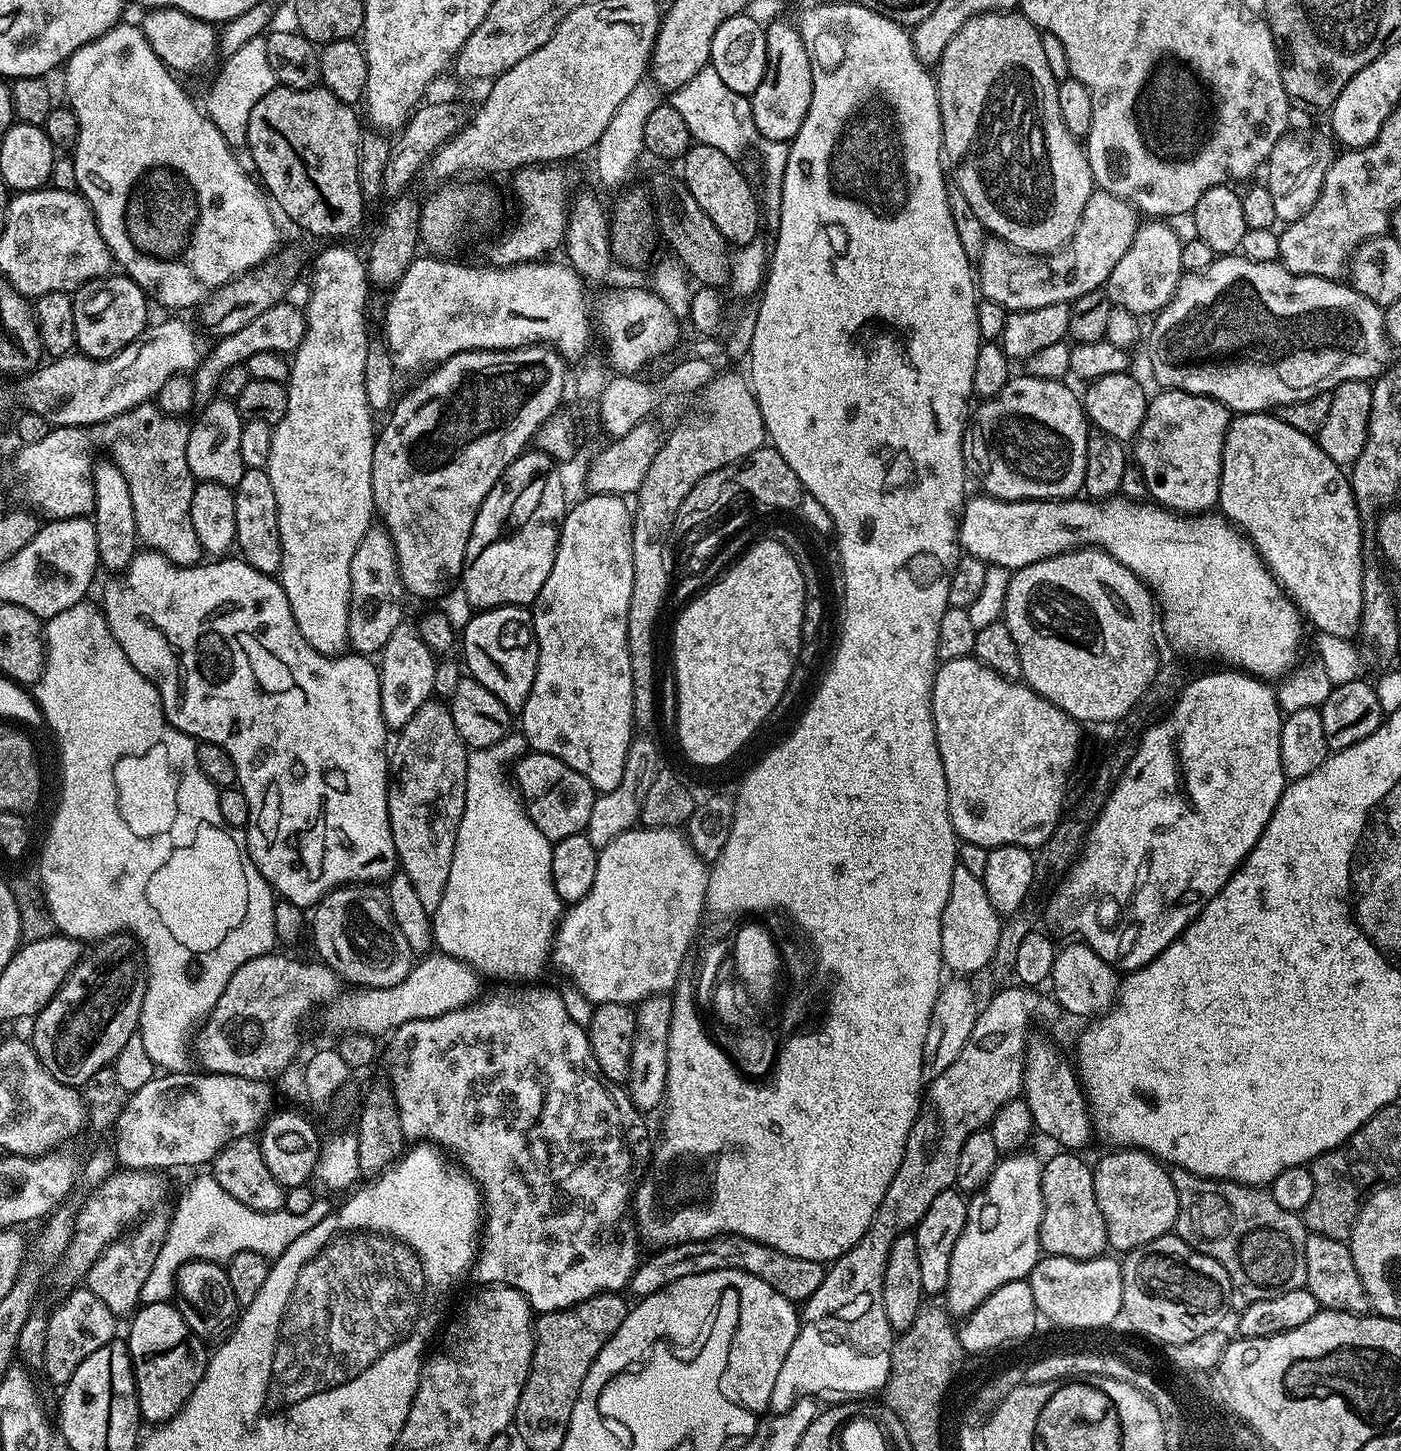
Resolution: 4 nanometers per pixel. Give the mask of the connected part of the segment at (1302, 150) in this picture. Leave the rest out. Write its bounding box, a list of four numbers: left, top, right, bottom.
[1266,134,1334,222]

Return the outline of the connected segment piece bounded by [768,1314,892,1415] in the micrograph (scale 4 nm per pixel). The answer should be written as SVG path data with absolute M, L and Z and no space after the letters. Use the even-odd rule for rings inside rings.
M801 1315L801 1327L778 1375L768 1399L769 1411L780 1415L793 1408L798 1400L812 1398L826 1392L838 1394L864 1394L881 1391L892 1371L892 1348L884 1352L860 1352L852 1344L852 1336L836 1336L828 1328L817 1327L807 1316Z

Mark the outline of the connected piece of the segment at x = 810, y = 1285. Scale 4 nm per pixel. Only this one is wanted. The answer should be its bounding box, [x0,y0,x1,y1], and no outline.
[630,1236,826,1302]

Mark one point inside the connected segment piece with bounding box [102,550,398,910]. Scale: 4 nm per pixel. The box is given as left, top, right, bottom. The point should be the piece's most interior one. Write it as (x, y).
(305, 731)

